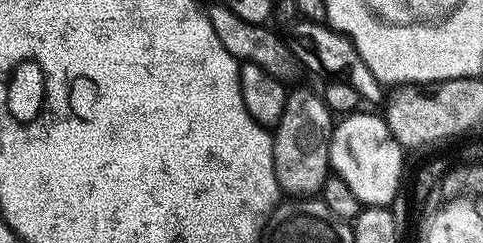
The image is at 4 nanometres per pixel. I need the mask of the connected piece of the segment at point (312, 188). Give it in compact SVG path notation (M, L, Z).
M290 90L286 94L285 108L272 132L275 177L278 188L286 196L313 197L320 192L331 169L329 138L333 135L334 126L334 116L318 92L316 95L313 91Z

